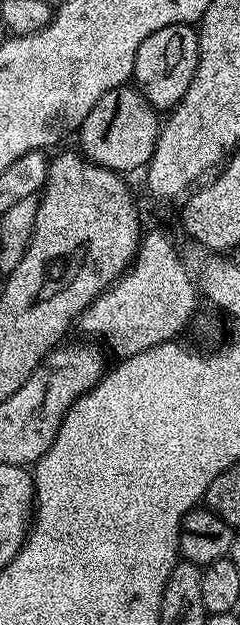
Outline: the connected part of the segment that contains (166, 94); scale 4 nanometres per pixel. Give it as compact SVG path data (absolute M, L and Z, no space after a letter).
M171 24L167 28L159 28L159 32L151 32L143 44L139 44L139 52L135 52L135 68L132 81L135 89L158 112L169 112L180 101L195 76L199 60L198 31L189 24Z

